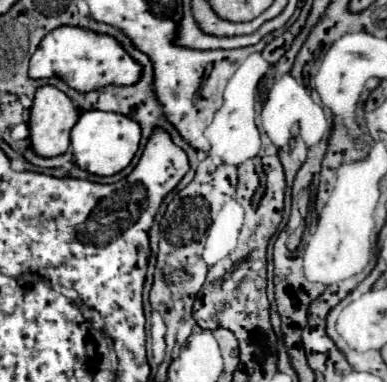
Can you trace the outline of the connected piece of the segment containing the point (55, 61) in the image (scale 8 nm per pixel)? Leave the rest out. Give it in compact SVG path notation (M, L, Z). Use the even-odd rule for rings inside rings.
M59 26L51 30L41 40L41 44L37 46L35 54L29 60L31 78L59 76L79 92L89 92L107 84L129 86L139 80L139 74L141 74L141 66L135 60L131 60L111 36L93 34L89 30L73 28L73 26Z

